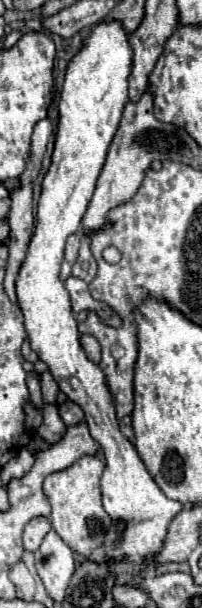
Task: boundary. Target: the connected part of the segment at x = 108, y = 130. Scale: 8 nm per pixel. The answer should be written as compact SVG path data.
M100 22L100 24L96 24L92 28L88 40L84 42L82 50L68 64L64 88L62 88L60 102L58 102L60 122L58 122L58 130L56 130L56 144L54 144L52 164L50 164L50 168L48 168L48 172L42 180L42 192L40 192L40 200L38 200L38 214L36 214L38 222L36 222L32 240L28 244L26 258L24 258L24 262L20 266L20 272L18 272L18 278L16 278L18 306L24 314L24 324L26 324L26 330L28 330L30 346L38 354L38 358L48 366L48 370L54 376L58 388L72 402L76 402L84 410L88 430L90 430L92 438L100 444L100 448L104 452L104 458L106 458L106 468L104 468L100 486L102 486L104 510L112 518L112 524L106 532L106 538L104 538L102 546L104 546L104 552L106 552L106 562L110 562L110 564L118 564L118 562L146 564L148 560L158 558L158 554L164 548L168 526L174 520L174 516L182 510L182 504L178 504L178 502L164 496L164 492L158 488L158 484L154 482L154 478L146 470L138 450L120 432L118 418L116 418L114 396L108 388L106 374L98 364L94 364L86 356L86 352L80 344L80 332L78 332L78 324L76 324L76 318L72 314L72 308L70 308L70 296L64 288L64 282L60 280L60 264L64 260L66 238L70 234L76 234L76 230L80 226L80 220L82 220L82 216L88 208L88 202L90 202L92 194L94 194L96 178L102 170L110 140L114 138L114 132L120 124L124 106L128 102L130 64L132 64L132 50L130 50L130 44L128 44L128 34L124 32L124 28L118 22Z

